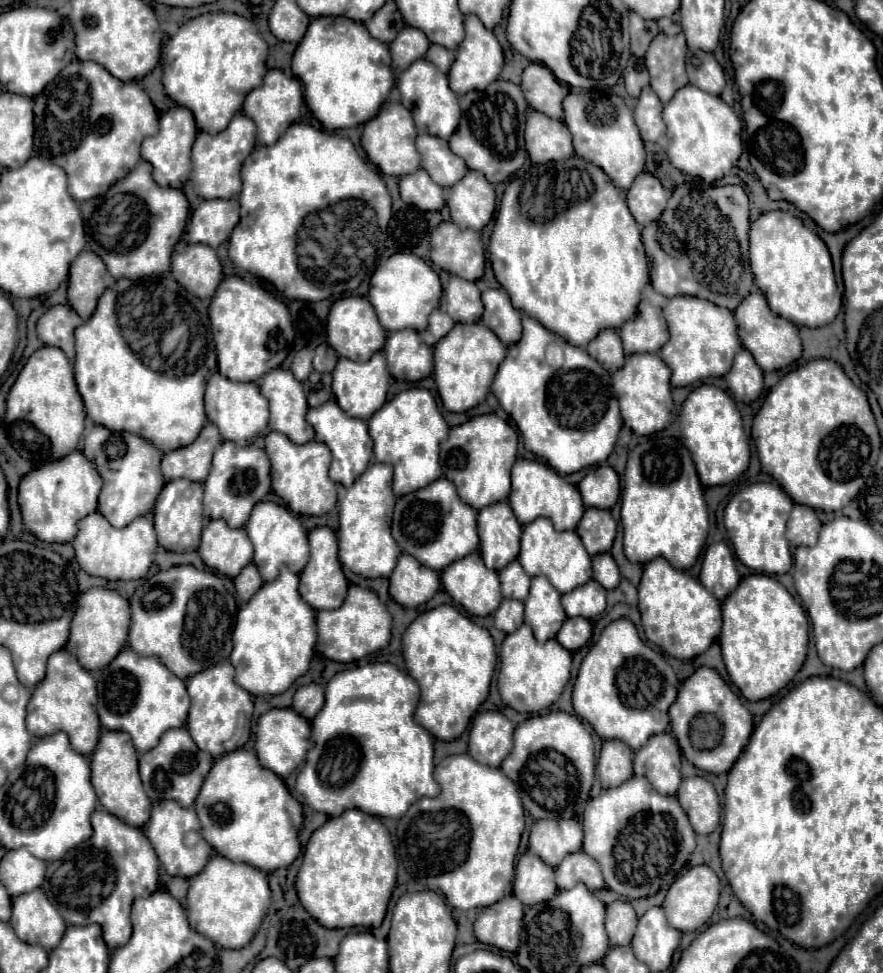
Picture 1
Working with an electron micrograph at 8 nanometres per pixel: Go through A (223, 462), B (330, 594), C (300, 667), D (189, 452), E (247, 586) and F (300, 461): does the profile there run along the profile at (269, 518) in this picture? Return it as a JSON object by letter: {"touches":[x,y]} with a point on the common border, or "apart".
{"A":{"touches":[251,510]},"B":{"touches":[309,553]},"C":{"touches":[279,572]},"D":"apart","E":{"touches":[258,571]},"F":{"touches":[292,511]}}

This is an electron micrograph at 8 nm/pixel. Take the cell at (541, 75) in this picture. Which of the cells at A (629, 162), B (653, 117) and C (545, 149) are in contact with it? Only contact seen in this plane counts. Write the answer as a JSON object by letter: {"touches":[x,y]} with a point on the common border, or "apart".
{"A":{"touches":[562,104]},"B":"apart","C":{"touches":[545,114]}}

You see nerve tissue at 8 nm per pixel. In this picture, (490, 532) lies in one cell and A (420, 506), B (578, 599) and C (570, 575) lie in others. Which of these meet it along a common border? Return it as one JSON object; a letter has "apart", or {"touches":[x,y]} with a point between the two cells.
{"A":{"touches":[477,530]},"B":"apart","C":{"touches":[519,542]}}

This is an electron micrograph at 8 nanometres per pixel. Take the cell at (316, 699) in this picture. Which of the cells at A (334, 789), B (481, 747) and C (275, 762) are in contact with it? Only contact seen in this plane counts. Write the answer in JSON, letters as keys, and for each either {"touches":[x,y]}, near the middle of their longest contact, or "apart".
{"A":{"touches":[322,705]},"B":"apart","C":{"touches":[300,714]}}

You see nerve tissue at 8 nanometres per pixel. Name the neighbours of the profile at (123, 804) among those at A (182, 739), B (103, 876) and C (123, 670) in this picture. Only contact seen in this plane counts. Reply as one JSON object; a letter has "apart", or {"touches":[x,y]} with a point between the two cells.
{"A":{"touches":[141,781]},"B":{"touches":[120,819]},"C":{"touches":[128,734]}}

